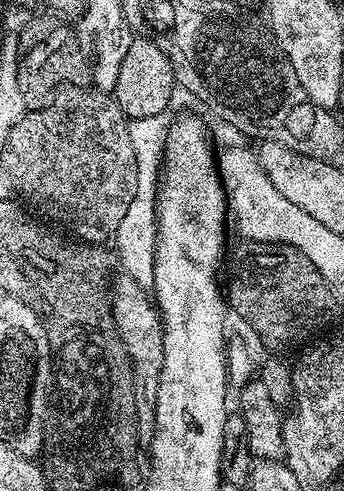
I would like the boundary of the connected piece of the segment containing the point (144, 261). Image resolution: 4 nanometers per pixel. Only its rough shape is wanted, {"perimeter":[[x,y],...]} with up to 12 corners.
{"perimeter":[[165,114],[129,122],[136,188],[113,238],[118,263],[154,284]]}

